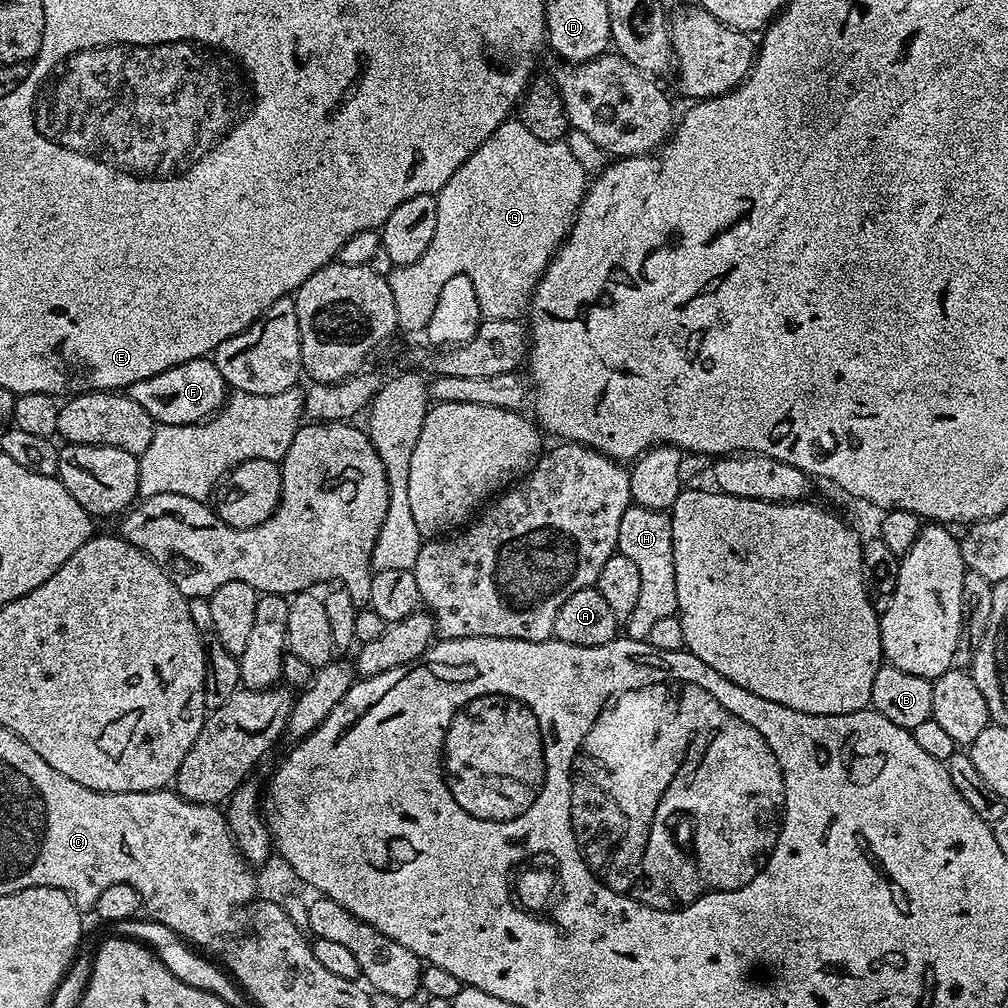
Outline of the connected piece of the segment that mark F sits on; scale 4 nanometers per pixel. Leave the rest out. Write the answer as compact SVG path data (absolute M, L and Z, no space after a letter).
M201 358L182 362L182 366L174 366L170 370L162 370L162 374L154 374L154 378L142 378L142 382L134 382L126 394L157 425L169 424L182 426L183 424L203 424L211 416L216 415L224 406L230 389L225 384L222 374L218 374L215 359Z

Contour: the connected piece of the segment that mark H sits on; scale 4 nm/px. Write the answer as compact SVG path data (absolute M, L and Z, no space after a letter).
M629 506L622 514L622 523L618 526L619 555L630 558L638 566L641 578L638 603L628 615L626 621L627 639L647 641L650 630L662 618L670 618L678 612L678 585L674 582L674 530L672 518L667 511L659 512L649 508Z

